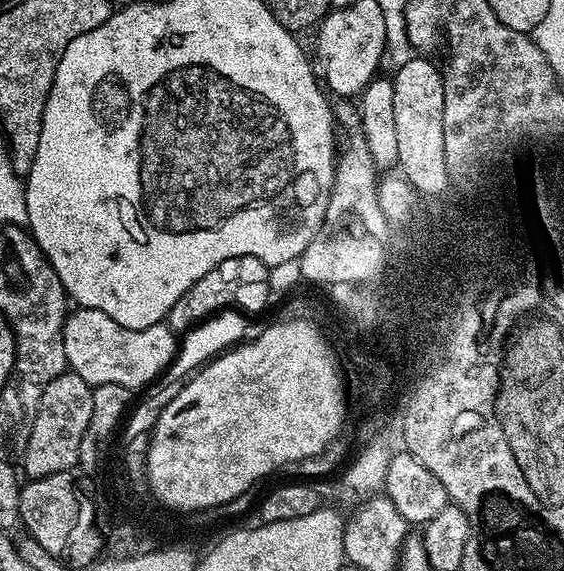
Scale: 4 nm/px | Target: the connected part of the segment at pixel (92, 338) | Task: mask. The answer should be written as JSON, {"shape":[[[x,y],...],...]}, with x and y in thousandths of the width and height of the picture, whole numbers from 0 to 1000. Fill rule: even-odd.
{"shape":[[[149,538],[128,543],[112,564],[112,604],[121,644],[152,671],[245,681],[275,671],[303,641],[314,616],[314,587],[294,564],[264,569],[264,576],[222,576],[200,555]]]}

